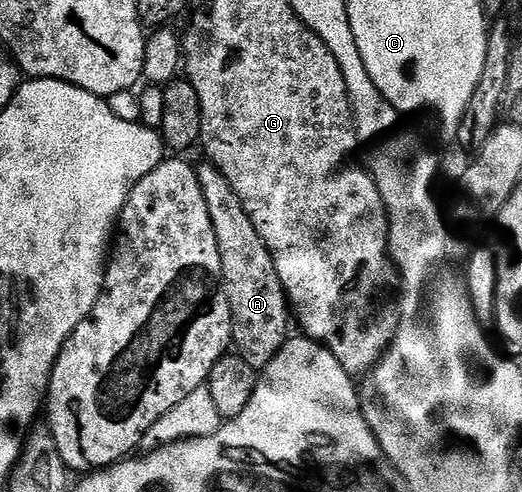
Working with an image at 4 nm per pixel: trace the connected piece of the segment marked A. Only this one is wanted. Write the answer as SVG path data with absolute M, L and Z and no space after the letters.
M211 164L201 165L196 175L202 184L202 196L206 196L206 208L210 208L210 220L214 224L214 236L222 256L224 288L228 291L232 309L232 341L246 364L260 372L270 364L270 360L274 360L290 337L288 295L284 293L284 285L262 236L258 236L246 208L226 176Z

